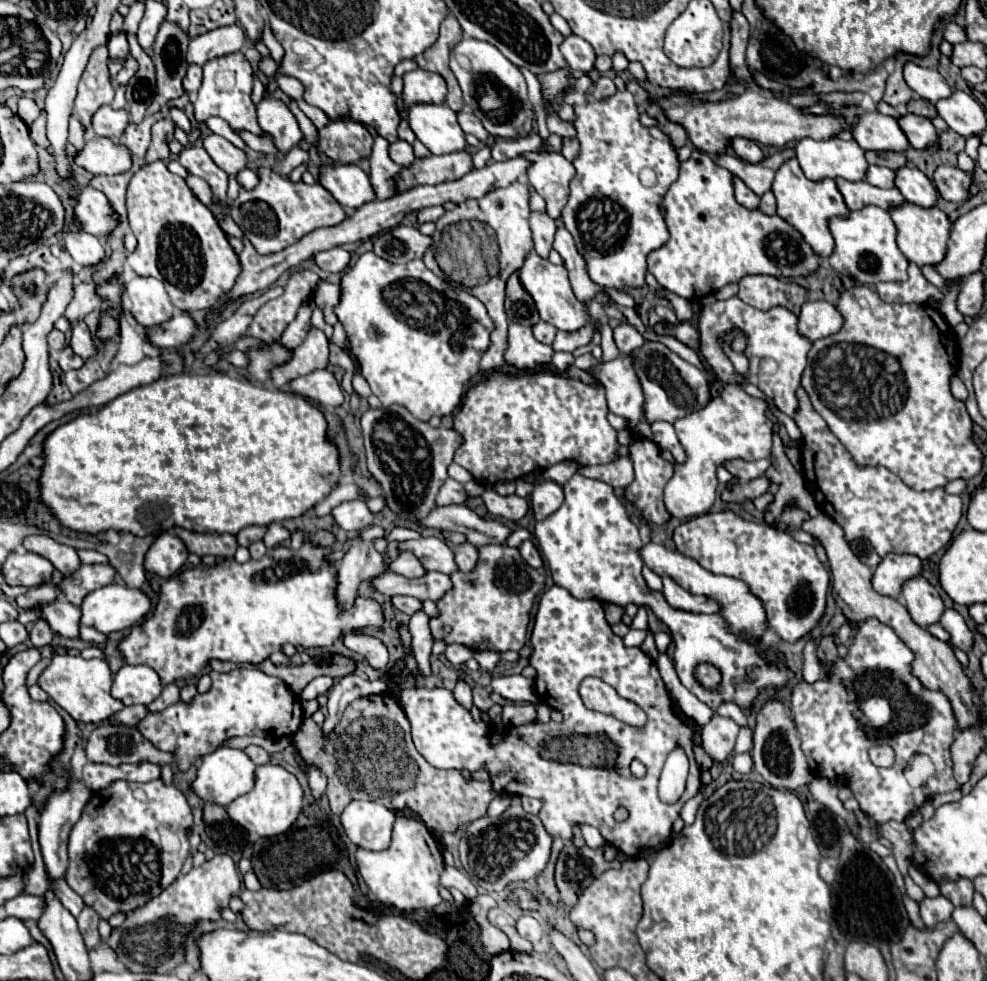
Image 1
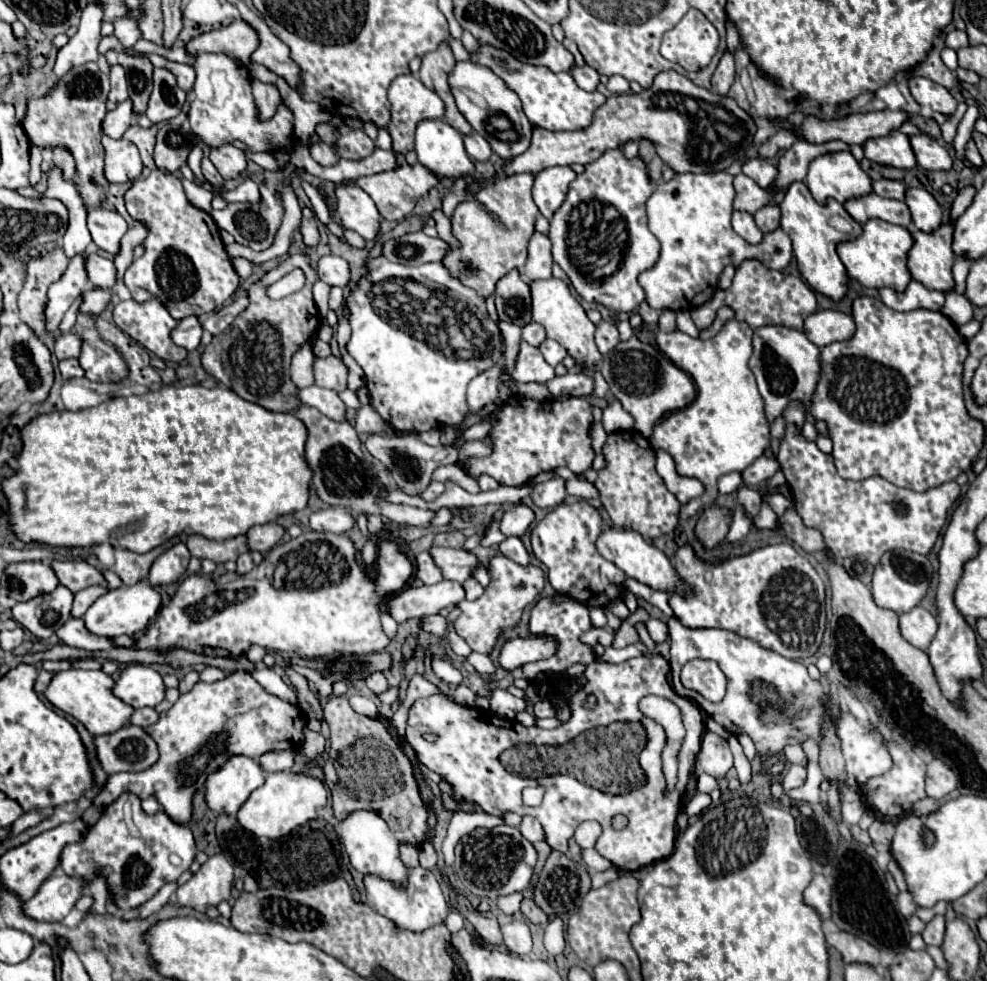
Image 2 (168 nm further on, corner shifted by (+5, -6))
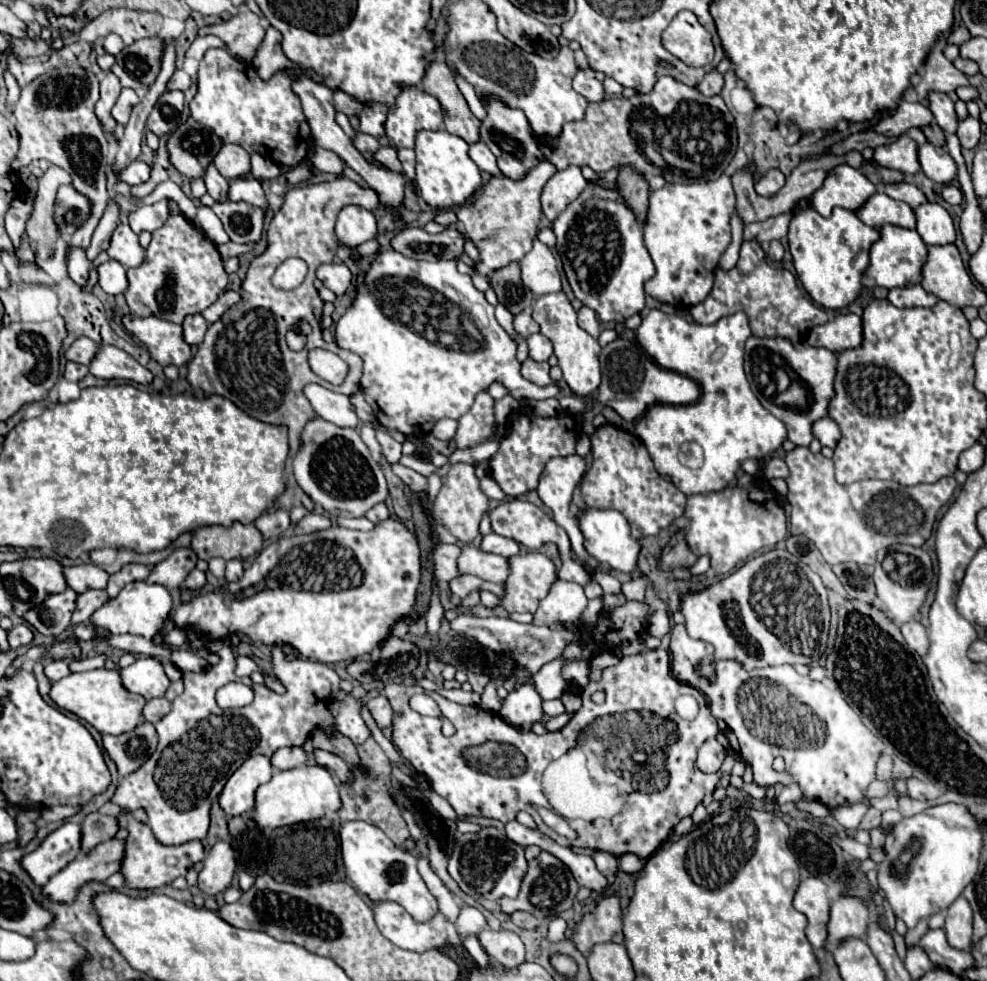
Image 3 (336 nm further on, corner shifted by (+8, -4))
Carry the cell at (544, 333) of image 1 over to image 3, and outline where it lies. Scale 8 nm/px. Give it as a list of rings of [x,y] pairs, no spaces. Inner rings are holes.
[[[520,313],[514,317],[514,329],[522,335],[522,337],[528,337],[532,333],[538,333],[540,331],[540,325],[530,317],[530,313]]]

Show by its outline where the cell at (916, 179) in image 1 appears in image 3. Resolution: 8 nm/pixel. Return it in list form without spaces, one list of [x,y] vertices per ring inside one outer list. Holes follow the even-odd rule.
[[[924,203],[914,209],[916,231],[926,245],[946,245],[954,243],[956,231],[952,217],[938,203]]]

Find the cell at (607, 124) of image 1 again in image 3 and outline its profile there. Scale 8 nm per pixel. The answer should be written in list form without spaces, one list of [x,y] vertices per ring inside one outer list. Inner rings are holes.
[[[588,181],[580,197],[554,219],[552,231],[576,299],[594,309],[600,321],[624,321],[644,309],[644,281],[654,275],[654,263],[644,247],[640,221],[616,189]]]

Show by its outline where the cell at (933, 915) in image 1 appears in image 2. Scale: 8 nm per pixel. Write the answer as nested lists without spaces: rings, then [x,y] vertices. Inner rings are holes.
[[[937,915],[931,923],[927,923],[927,927],[925,927],[925,931],[921,935],[923,935],[923,939],[925,939],[927,945],[941,947],[943,935],[945,935],[945,917]]]

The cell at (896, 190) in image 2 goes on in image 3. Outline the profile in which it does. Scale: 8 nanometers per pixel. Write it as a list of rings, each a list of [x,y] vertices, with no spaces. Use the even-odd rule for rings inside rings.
[[[904,181],[884,185],[884,193],[892,199],[908,203],[910,207],[918,207],[920,203],[926,203],[926,197],[922,195],[922,191],[916,185],[910,185],[910,183],[904,183]]]

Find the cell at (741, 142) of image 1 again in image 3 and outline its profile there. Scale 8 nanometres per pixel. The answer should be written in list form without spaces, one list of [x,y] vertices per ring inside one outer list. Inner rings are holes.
[[[768,169],[764,175],[758,177],[758,181],[754,183],[754,189],[758,195],[770,197],[784,185],[784,181],[786,181],[786,177],[780,169]]]

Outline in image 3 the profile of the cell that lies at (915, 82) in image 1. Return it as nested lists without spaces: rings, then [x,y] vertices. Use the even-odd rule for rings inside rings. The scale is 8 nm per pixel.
[[[930,91],[928,101],[930,101],[930,111],[934,113],[936,123],[944,129],[944,133],[954,133],[958,123],[956,123],[956,113],[954,113],[954,103],[950,101],[950,97],[946,93]]]

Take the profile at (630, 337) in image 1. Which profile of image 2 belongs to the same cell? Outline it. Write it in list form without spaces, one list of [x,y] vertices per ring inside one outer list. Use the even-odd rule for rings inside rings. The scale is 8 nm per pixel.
[[[599,321],[597,325],[597,331],[595,331],[595,343],[599,347],[601,353],[607,353],[611,351],[617,343],[619,343],[619,331],[615,325],[607,323],[607,321]]]

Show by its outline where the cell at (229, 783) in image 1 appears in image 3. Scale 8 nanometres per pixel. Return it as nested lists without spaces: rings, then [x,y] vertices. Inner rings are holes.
[[[264,755],[248,757],[224,785],[218,803],[228,817],[248,815],[254,809],[254,791],[272,779],[272,763]]]

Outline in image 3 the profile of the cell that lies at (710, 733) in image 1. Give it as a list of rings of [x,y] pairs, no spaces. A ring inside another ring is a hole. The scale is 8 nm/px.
[[[706,739],[698,749],[698,769],[704,773],[716,773],[726,759],[726,749],[716,739]]]

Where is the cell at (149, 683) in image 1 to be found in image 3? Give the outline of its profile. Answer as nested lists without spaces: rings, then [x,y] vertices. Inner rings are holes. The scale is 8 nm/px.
[[[154,657],[136,659],[130,667],[120,671],[122,685],[130,693],[142,695],[146,701],[154,697],[162,697],[170,685],[162,665]]]

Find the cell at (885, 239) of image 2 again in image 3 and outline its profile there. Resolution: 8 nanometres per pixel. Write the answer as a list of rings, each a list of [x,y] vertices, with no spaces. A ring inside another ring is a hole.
[[[896,225],[880,227],[880,239],[870,247],[870,265],[866,267],[866,277],[870,277],[876,285],[894,289],[894,287],[910,287],[920,283],[920,267],[926,259],[926,243],[914,229],[904,229]]]

